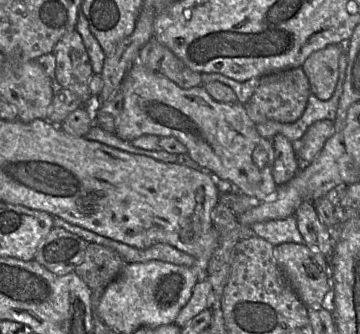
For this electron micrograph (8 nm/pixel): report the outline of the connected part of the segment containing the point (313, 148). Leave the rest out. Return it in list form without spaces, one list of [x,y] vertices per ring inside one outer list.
[[[321,120],[312,124],[303,137],[298,142],[294,142],[299,161],[302,164],[314,161],[333,132],[334,123],[331,120]]]

